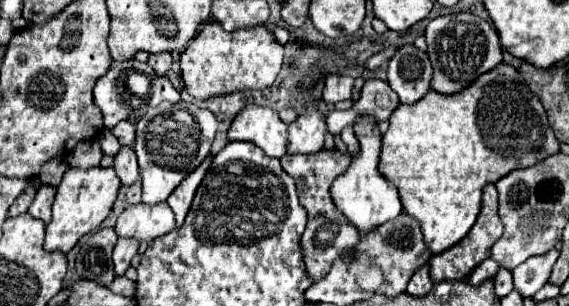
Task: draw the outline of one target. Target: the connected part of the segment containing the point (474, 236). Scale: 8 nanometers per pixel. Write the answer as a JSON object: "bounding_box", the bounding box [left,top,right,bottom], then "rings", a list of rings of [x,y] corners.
{"bounding_box":[430,183,504,283],"rings":[[[490,183],[490,185],[486,185],[486,189],[482,193],[482,207],[480,207],[474,227],[468,231],[468,235],[460,243],[450,247],[450,251],[444,251],[430,259],[430,277],[436,283],[450,281],[450,279],[464,279],[480,261],[490,257],[490,247],[502,237],[502,231],[504,231],[504,225],[498,215],[498,191],[496,191],[496,185]]]}

